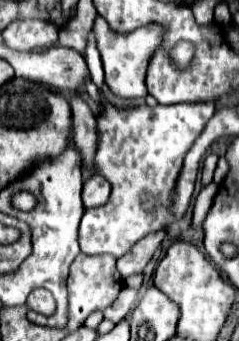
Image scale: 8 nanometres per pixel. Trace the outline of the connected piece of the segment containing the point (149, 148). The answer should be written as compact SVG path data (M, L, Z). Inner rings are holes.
M93 32L89 34L87 66L101 94L103 112L97 116L97 152L93 172L105 176L113 190L109 202L99 208L87 208L79 226L79 246L83 254L123 256L137 240L151 232L167 230L173 224L171 204L183 158L203 132L215 112L213 102L175 104L175 106L131 106L119 108L103 98L104 71L95 48ZM157 196L157 198L155 198Z

